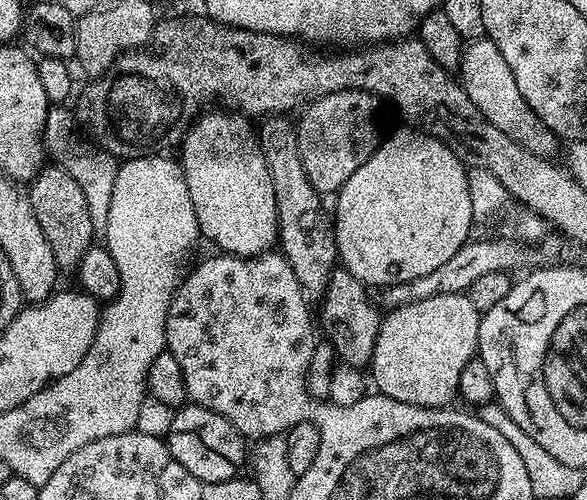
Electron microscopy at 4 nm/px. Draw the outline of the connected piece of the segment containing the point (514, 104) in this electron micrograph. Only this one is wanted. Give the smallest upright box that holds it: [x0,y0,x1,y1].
[462,36,557,155]

